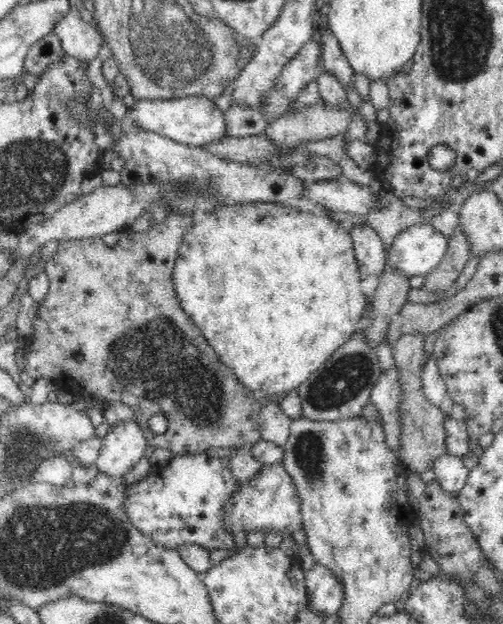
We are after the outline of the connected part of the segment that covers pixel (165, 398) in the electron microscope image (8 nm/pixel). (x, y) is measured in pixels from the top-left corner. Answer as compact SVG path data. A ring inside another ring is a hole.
M168 214L162 224L154 224L150 229L143 232L127 230L121 232L120 239L116 245L110 247L102 241L102 236L88 237L86 239L76 239L61 241L57 246L53 257L47 261L44 271L50 282L48 295L38 306L38 315L34 318L33 328L28 335L28 353L25 355L25 366L22 368L23 376L29 376L31 381L46 377L56 384L58 390L67 390L77 397L78 400L88 396L99 403L107 404L112 401L121 401L134 410L135 421L142 428L147 445L154 448L166 448L174 456L185 456L188 454L208 453L211 449L226 449L226 447L249 449L257 441L261 440L259 425L259 413L261 404L258 395L250 391L245 385L239 382L236 375L232 375L232 369L228 369L206 338L197 329L197 325L192 318L182 309L180 300L176 296L176 289L172 282L172 272L175 266L175 259L179 250L180 242L184 239L186 232L198 222L197 215L186 216L186 214ZM152 415L165 415L169 425L165 433L160 435L152 433L148 420Z

